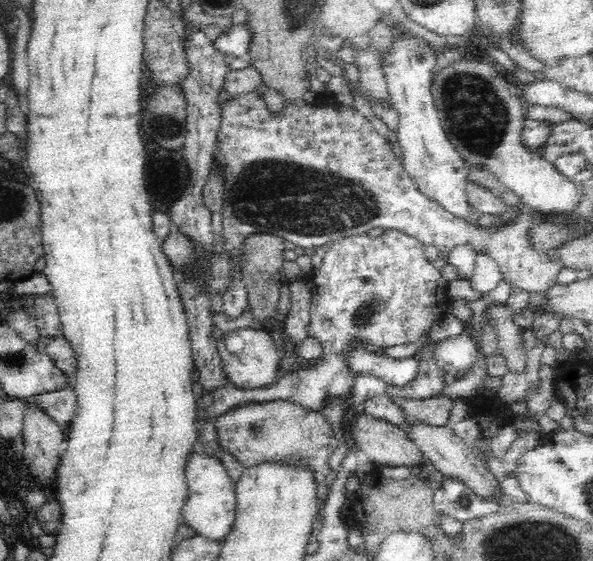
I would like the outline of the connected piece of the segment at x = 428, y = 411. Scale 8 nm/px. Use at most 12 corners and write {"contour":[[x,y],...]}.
{"contour":[[395,399],[428,425],[453,427],[454,399]]}

